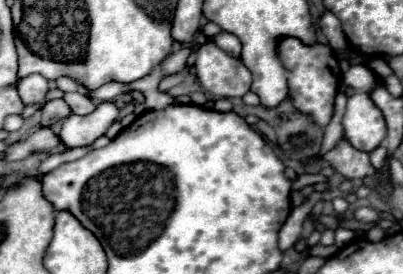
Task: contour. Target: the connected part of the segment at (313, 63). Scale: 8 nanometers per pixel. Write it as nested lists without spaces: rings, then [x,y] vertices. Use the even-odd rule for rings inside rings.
[[[280,38],[276,52],[280,56],[282,68],[288,74],[288,96],[294,108],[310,116],[318,126],[326,126],[334,114],[334,98],[340,84],[340,64],[334,50],[328,44],[304,44],[298,38]]]

